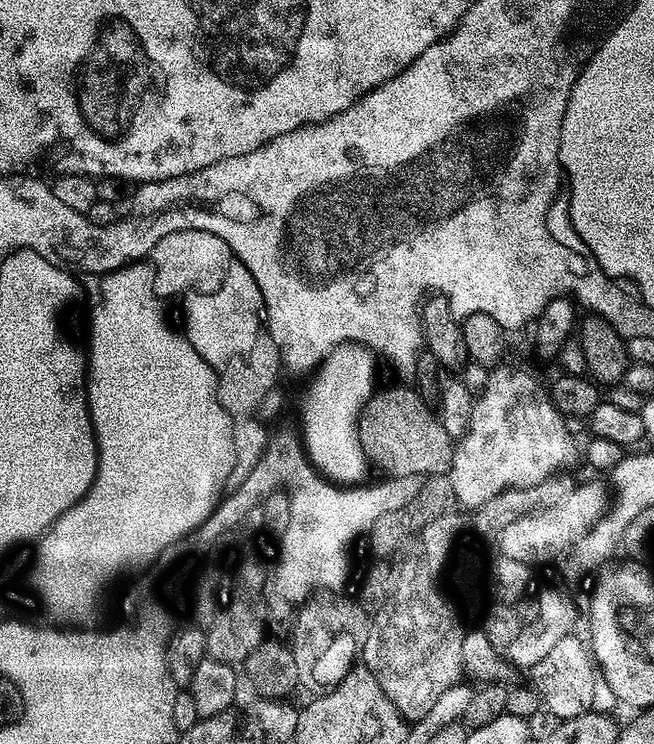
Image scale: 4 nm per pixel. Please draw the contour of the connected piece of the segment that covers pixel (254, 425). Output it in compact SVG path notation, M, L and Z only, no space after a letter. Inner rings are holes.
M262 332L255 339L250 356L235 366L221 369L217 384L219 386L219 401L223 409L231 416L232 433L234 434L235 466L234 470L242 470L250 474L263 453L267 451L269 429L256 418L256 412L261 408L281 371L280 348L271 335Z

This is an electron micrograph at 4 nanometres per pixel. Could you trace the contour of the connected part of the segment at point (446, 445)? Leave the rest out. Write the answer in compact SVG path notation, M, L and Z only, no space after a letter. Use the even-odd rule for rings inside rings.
M396 384L393 388L384 388L381 390L373 391L371 397L369 397L368 401L363 404L360 410L360 415L356 421L356 436L360 439L360 448L364 451L365 461L369 465L372 464L376 468L381 468L384 472L393 472L393 477L396 478L404 478L400 476L420 476L419 478L427 478L429 476L443 476L449 472L452 468L452 453L454 451L454 442L450 438L450 434L446 434L446 430L444 429L444 423L440 420L439 415L434 411L433 405L426 401L419 395L417 389L415 387L409 386L409 388L403 388L402 385Z

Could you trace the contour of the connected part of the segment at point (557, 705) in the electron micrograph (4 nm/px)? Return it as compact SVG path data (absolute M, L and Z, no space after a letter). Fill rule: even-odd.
M573 634L562 638L562 642L557 642L550 654L538 662L538 666L530 669L532 676L531 683L540 696L541 705L552 716L556 716L557 721L569 720L578 714L586 714L593 711L594 686L598 679L598 668L594 663L594 656L590 651L589 645L584 644L578 638L579 635Z

